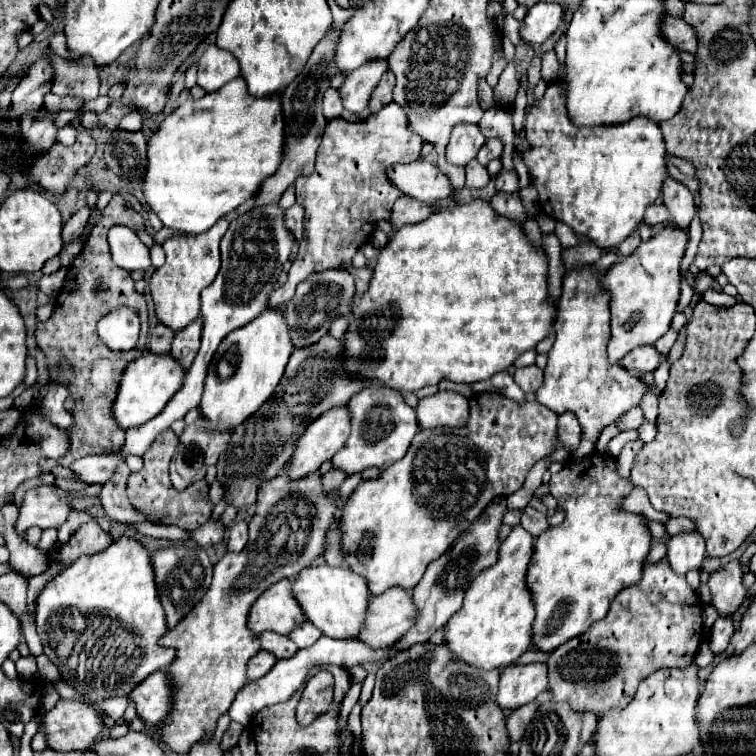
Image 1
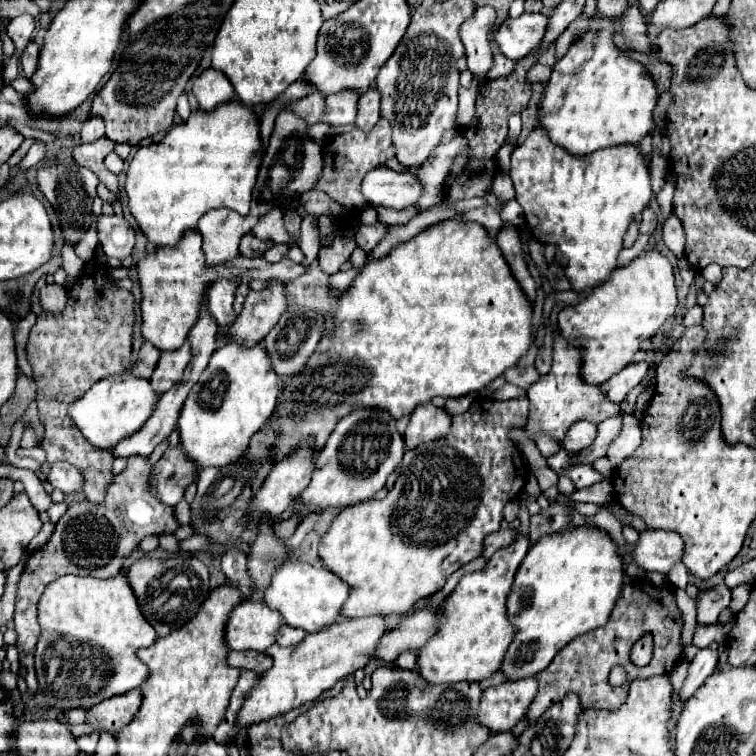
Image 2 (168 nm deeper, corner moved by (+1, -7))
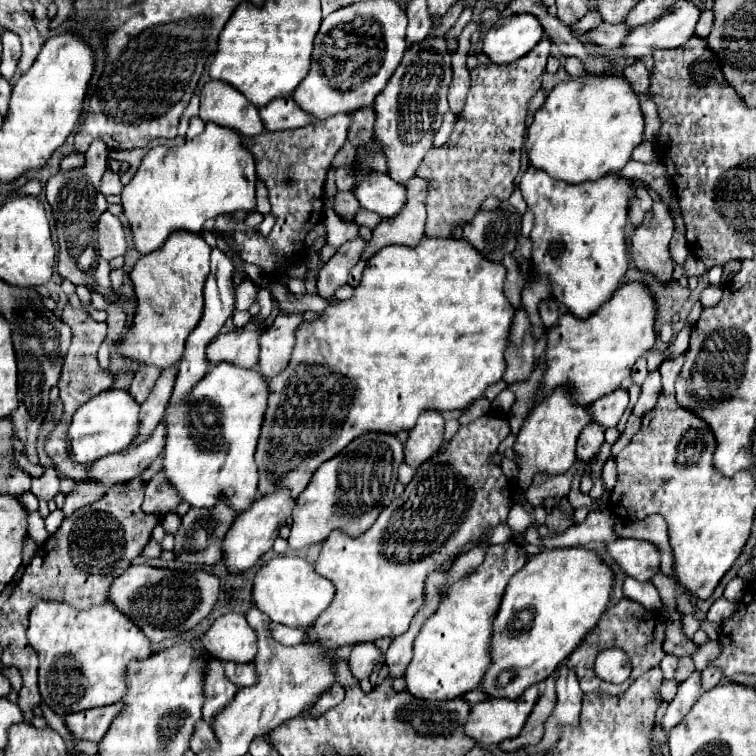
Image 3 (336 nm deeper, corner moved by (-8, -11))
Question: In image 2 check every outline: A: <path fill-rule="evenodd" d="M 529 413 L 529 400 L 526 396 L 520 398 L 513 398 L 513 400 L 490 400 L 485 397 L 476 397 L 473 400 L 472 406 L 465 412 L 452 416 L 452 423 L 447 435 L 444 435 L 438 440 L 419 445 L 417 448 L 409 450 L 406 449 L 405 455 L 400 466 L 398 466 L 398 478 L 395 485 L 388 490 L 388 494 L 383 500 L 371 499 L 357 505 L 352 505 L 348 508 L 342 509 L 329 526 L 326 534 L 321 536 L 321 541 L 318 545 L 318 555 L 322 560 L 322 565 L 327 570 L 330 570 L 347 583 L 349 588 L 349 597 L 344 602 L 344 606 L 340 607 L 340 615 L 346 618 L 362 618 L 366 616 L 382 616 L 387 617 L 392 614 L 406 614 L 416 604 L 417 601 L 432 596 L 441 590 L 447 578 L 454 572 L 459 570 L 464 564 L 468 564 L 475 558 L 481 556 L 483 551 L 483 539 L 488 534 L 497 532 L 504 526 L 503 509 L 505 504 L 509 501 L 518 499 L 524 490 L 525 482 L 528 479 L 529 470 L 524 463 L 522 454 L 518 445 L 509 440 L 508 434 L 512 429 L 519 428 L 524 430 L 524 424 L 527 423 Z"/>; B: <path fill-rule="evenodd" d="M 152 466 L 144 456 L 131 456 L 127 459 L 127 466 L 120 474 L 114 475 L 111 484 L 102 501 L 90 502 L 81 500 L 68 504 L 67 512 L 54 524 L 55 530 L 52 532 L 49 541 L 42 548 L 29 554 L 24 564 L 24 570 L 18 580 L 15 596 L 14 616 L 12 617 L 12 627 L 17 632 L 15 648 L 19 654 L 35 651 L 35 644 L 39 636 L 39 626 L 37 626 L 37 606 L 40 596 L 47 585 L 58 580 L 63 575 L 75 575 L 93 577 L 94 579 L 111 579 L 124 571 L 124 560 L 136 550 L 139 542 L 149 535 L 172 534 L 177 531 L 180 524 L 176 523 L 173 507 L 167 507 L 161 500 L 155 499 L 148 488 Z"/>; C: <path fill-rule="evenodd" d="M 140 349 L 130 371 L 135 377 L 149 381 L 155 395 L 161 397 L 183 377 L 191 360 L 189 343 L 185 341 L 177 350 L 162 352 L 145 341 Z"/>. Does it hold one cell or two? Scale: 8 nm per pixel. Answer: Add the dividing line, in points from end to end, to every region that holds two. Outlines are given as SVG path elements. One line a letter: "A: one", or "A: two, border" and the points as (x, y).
A: one
B: one
C: two, border (162, 352), (156, 361), (149, 380)

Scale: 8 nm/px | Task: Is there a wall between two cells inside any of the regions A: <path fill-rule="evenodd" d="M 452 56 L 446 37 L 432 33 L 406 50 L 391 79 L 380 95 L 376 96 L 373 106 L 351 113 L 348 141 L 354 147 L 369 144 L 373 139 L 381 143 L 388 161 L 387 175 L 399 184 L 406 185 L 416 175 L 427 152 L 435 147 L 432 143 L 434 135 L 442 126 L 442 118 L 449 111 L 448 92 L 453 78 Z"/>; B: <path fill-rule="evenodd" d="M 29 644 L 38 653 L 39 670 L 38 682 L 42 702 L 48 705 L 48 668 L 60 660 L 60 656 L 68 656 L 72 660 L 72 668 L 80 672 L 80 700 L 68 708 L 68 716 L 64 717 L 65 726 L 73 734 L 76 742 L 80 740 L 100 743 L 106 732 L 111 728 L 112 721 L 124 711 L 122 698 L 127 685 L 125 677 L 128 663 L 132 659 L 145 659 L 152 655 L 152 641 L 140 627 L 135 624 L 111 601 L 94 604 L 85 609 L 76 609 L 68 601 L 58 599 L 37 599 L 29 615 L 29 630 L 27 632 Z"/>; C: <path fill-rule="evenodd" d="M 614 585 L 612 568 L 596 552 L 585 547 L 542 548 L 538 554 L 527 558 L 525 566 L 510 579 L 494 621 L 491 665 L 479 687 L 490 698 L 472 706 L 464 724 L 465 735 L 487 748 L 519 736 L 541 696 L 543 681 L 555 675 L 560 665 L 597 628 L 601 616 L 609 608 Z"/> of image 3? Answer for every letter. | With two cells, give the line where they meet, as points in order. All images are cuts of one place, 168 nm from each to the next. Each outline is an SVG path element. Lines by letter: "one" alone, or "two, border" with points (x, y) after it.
A: two, border (373, 106), (374, 126), (372, 134), (374, 138)
B: two, border (121, 701), (91, 707), (86, 710), (76, 710), (68, 714)
C: two, border (540, 686), (533, 684), (526, 687), (514, 698), (490, 698)

